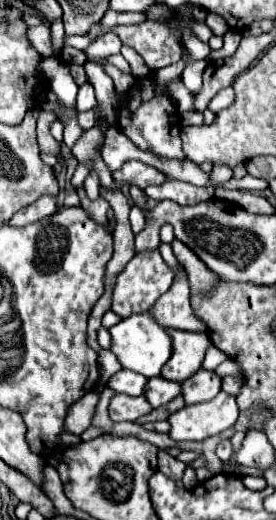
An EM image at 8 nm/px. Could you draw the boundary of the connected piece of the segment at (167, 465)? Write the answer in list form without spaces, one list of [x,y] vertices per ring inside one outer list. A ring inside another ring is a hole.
[[[159,451],[159,471],[165,473],[169,479],[173,481],[179,481],[183,477],[183,471],[185,471],[185,463],[177,461],[175,457],[171,457],[169,453],[165,451]]]

